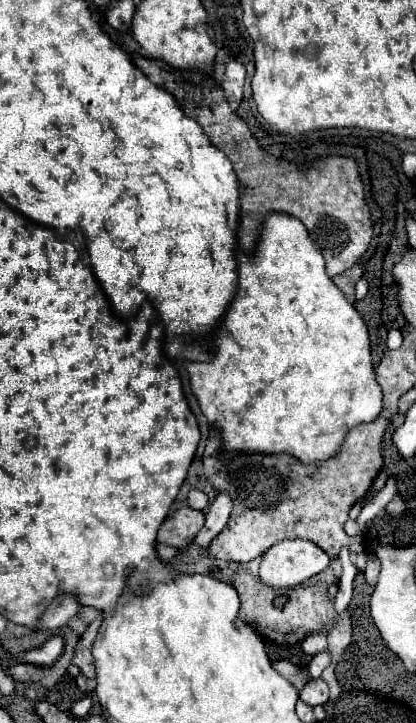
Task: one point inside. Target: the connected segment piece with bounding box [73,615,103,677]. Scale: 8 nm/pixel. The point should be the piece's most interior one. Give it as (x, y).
(83, 659)

